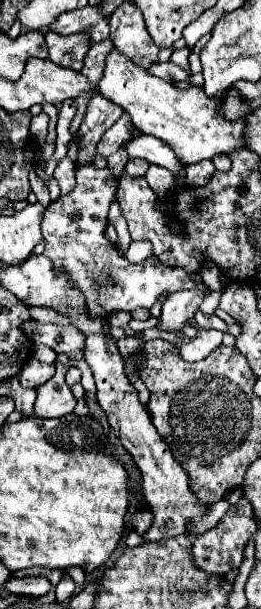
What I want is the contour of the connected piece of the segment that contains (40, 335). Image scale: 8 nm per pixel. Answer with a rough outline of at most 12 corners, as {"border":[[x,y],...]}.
{"border":[[29,319],[23,333],[55,353],[83,359],[85,337],[71,325]]}

